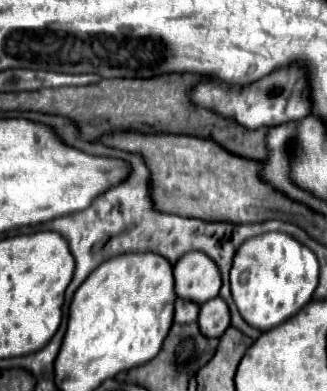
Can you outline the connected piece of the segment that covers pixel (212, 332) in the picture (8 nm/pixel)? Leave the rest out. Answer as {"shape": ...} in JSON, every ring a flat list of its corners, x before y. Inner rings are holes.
{"shape":[[214,297,210,303,200,305,198,327,206,337,220,337,230,327,230,311,224,299]]}

